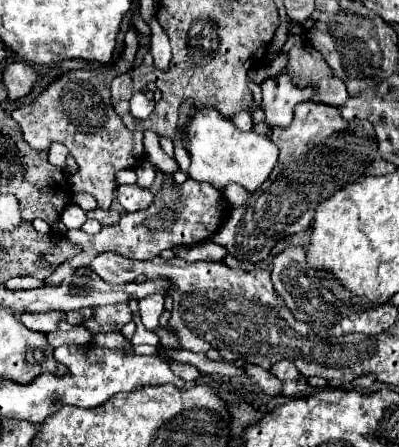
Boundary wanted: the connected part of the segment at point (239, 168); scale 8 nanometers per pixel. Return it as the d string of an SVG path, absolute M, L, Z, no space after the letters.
M212 107L194 111L192 121L186 127L186 139L184 149L190 155L188 177L208 181L216 185L216 189L224 189L226 183L238 183L248 191L256 191L268 179L278 159L278 149L268 137L258 135L256 131L238 131L232 119L222 117Z

